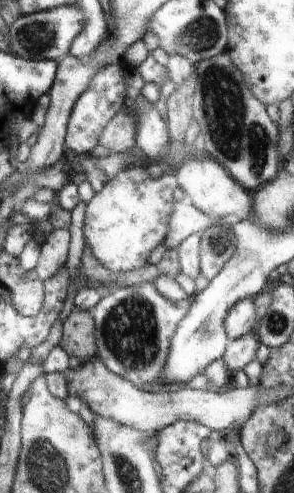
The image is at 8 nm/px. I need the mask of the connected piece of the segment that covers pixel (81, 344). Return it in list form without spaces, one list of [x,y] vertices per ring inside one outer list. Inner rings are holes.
[[[73,309],[63,325],[63,338],[59,346],[69,355],[77,357],[81,363],[97,355],[95,321],[89,312]]]

